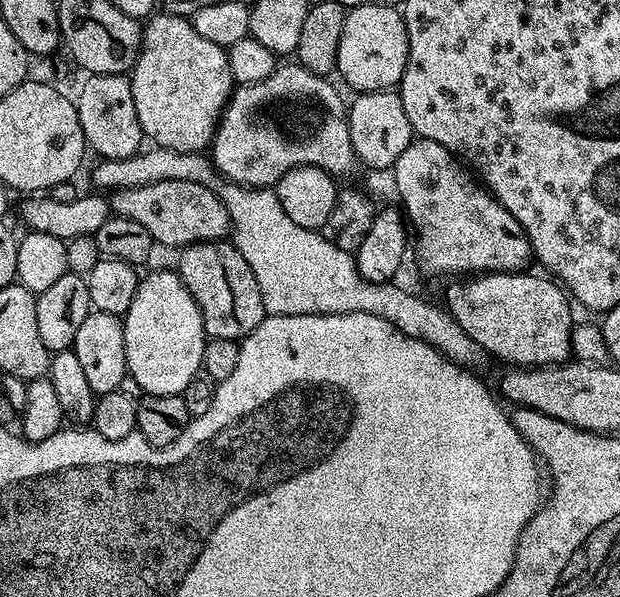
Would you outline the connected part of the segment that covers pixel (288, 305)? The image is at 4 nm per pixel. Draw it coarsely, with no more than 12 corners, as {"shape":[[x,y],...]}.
{"shape":[[205,152],[99,160],[95,190],[216,190],[269,316],[376,315],[479,371],[449,309],[371,285],[273,188],[220,180]]}

